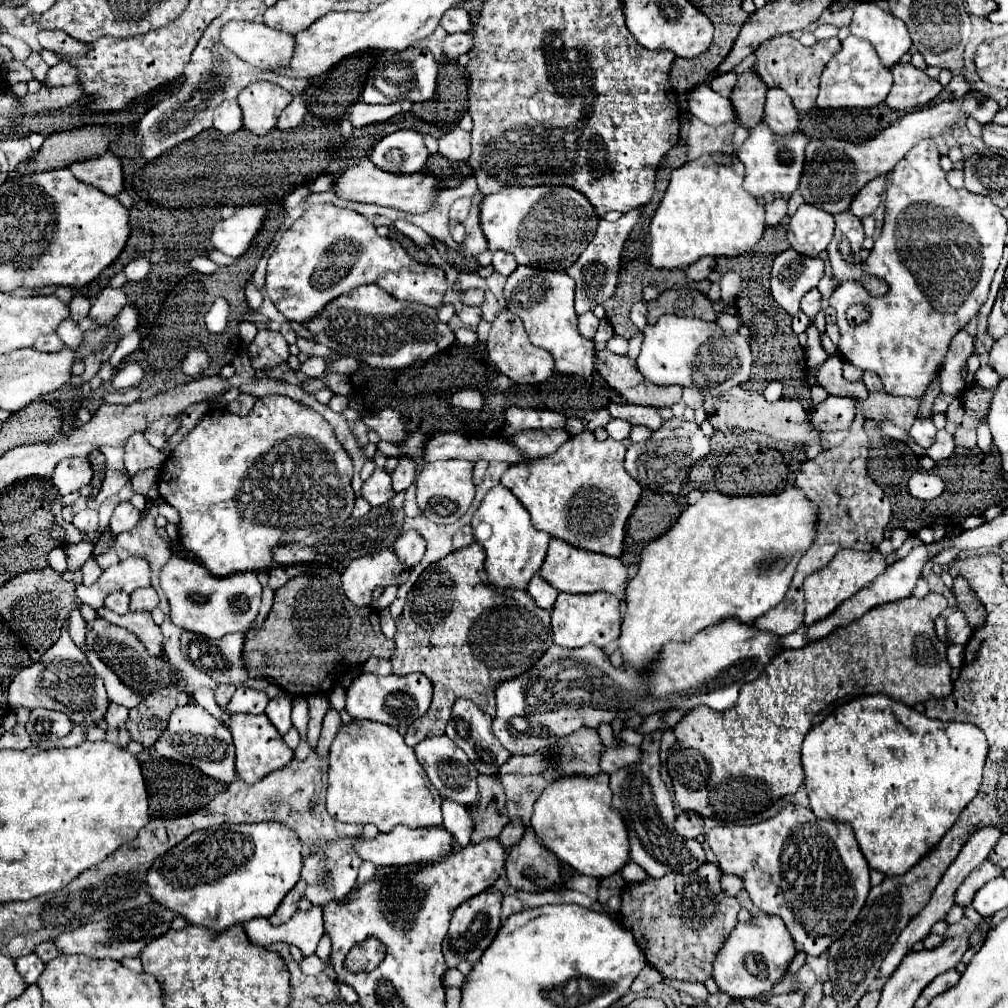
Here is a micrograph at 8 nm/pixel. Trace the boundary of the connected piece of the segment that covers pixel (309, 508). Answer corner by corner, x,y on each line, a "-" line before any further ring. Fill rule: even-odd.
259,397
257,403
253,405
251,413
245,417
233,415
227,409
211,409
197,425
193,431
189,431
183,441
171,451
169,459
165,461
159,477
159,493
161,497
173,505
181,513
181,523
179,523
179,539
185,549
193,551
201,563
217,577
225,577
229,573
239,573
239,571
265,571
273,565
269,561
269,553
273,545
285,545
291,541
301,541
309,533
317,533
317,529
323,527
333,527
349,519
353,505
355,505
355,493
351,489
351,475
353,475
353,461
349,453
343,449
343,445
337,441
331,425
313,409
289,399
289,397

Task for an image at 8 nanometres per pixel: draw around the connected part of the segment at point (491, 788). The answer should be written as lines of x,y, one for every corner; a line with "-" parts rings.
479,775
479,795
477,803
469,805
469,815
475,819
473,841
485,837
497,837
501,829
509,823
505,791
495,775

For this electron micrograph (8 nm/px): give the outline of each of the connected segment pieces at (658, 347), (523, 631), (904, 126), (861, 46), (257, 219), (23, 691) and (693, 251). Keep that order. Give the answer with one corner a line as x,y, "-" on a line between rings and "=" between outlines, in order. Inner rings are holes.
663,315
655,325
647,325
643,329
643,347
637,359
637,369
641,369
641,375
645,379
657,385
695,387
701,395
717,395
747,381
751,373
751,365
753,365
753,355
749,341
745,337
721,329
715,321
709,323
697,317
677,317
677,315
=
477,541
465,549
457,549
447,557
435,561
433,565
429,565
429,569
421,573
421,577
407,595
407,605
403,613
397,617
397,639
395,639
397,649
391,657
393,673
409,675
419,671
425,673
433,683
433,701
427,715
417,719
405,735
405,743
409,747
415,747
425,737
443,735
451,715
451,707
459,697
477,703
481,711
493,717
495,713
493,689
497,687
497,683
507,681
507,677
517,677
517,673
529,669
553,643
549,611
537,607
527,591
509,593
507,589
503,591
495,589
487,581
483,561
485,561
485,551
=
977,93
965,95
963,101
941,101
933,107
911,111
903,119
897,121
897,125
885,129
885,133
879,133
873,141
867,141
865,145
849,145
845,141
833,141
833,139
819,139
811,141
807,147
807,159
803,177
799,183
799,191
805,197
805,203
817,205
819,209
825,209
827,213
841,213
847,211
857,191
869,183
875,177
887,175
893,171
893,167
905,157
905,153
915,147
921,139
929,139
935,135
941,135
945,129
951,129
961,117
973,117
981,125
991,123
995,113
999,111
999,105
993,99
983,99
977,103
=
849,35
841,45
841,51
823,69
817,107
870,109
883,102
894,82
891,69
879,61
867,39
=
263,205
237,207
233,217
223,219
213,227
211,243
225,255
241,257
245,255
257,233
263,229
265,221
267,221
267,209
=
67,627
61,631
57,643
43,655
41,661
21,669
9,685
9,705
23,705
29,709
45,707
55,709
71,717
73,723
93,725
105,719
105,713
111,705
103,679
95,673
85,653
71,641
=
701,155
673,169
665,197
651,221
651,265
659,269
685,269
705,255
737,257
757,245
765,231
765,209
743,189
743,165
735,155

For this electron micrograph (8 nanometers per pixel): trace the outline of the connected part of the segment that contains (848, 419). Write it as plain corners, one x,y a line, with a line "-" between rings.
829,395
823,403
811,409
809,419
819,431
843,431
849,429
855,417
855,401
849,397

